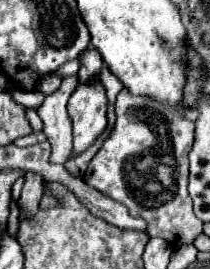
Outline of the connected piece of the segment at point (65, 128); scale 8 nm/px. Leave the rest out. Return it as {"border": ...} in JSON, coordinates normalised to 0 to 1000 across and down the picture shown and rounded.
{"border":[[[319,283],[300,290],[290,320],[271,342],[233,349],[205,379],[205,394],[176,409],[195,446],[214,454],[214,506],[243,520],[252,565],[243,565],[243,602],[300,610],[329,580],[329,543],[338,543],[338,468],[319,439],[319,372],[338,364],[348,335],[376,320],[367,283]]]}

